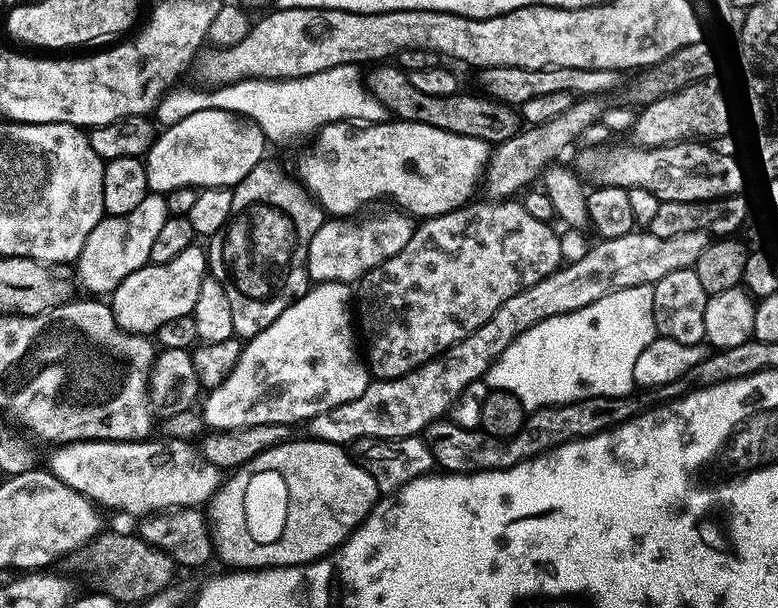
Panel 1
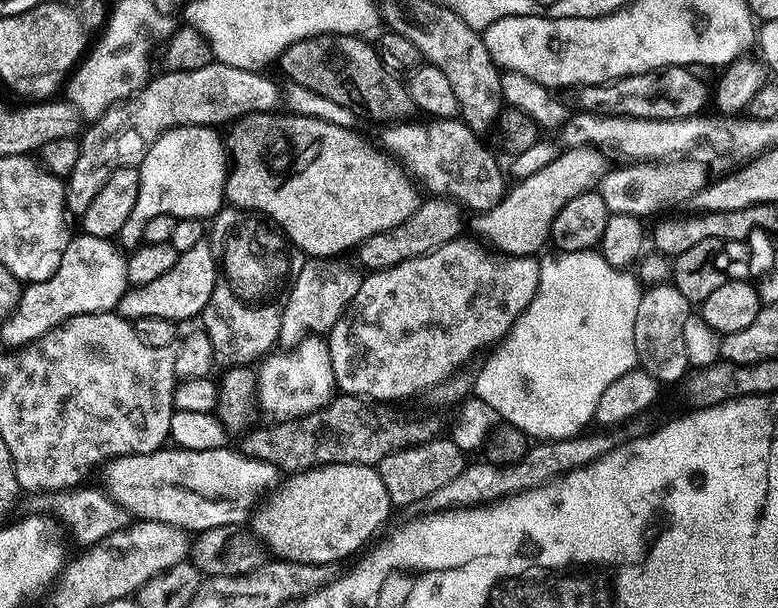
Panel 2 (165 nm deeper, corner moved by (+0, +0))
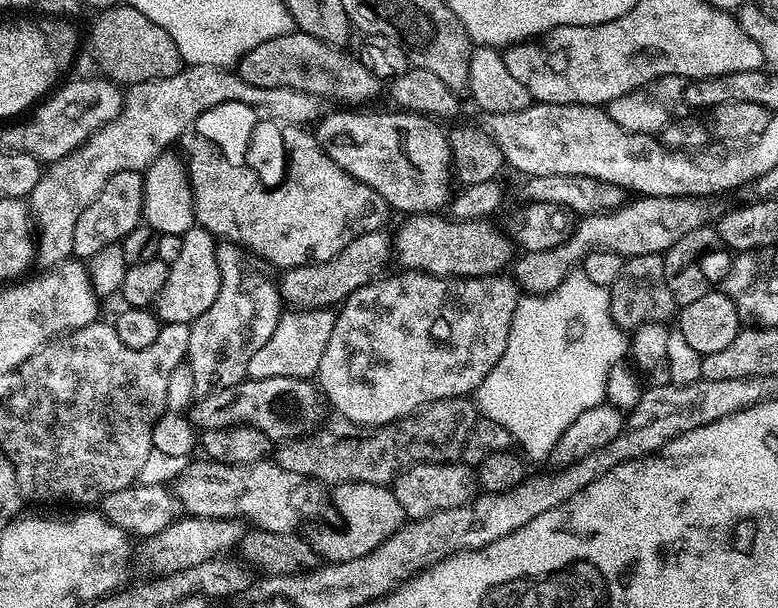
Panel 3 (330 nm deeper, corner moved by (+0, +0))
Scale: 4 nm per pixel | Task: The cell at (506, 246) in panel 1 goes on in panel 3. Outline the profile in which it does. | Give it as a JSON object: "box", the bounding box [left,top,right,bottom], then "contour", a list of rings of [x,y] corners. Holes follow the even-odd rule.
{"box":[318,270,522,426],"contour":[[[400,270],[397,273],[397,276],[385,275],[383,278],[377,278],[371,284],[354,290],[354,294],[350,294],[344,299],[344,303],[339,305],[336,312],[334,330],[330,330],[330,342],[326,342],[326,354],[322,354],[322,362],[318,373],[318,387],[324,393],[327,403],[331,407],[333,404],[340,411],[337,413],[343,419],[355,424],[367,424],[369,426],[389,424],[395,420],[400,420],[403,416],[408,416],[411,412],[417,412],[422,406],[426,406],[435,400],[445,400],[455,396],[468,396],[475,393],[476,389],[480,387],[480,384],[486,378],[486,374],[490,374],[490,370],[494,370],[498,358],[502,358],[502,354],[506,350],[506,342],[510,338],[510,326],[514,318],[514,310],[518,306],[522,295],[515,279],[508,274],[449,278],[446,276],[431,276],[425,272],[409,272],[407,270]]]}

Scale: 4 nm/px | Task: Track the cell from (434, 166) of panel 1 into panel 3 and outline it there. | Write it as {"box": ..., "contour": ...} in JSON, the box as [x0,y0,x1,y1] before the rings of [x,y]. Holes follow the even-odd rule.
{"box":[182,126,390,270],"contour":[[[298,126],[291,136],[294,141],[292,180],[288,180],[288,188],[280,188],[280,192],[264,192],[261,195],[243,196],[236,189],[227,189],[220,178],[220,173],[210,165],[208,150],[198,138],[201,129],[193,129],[184,133],[182,145],[186,157],[188,181],[192,184],[192,205],[196,211],[196,224],[207,232],[230,244],[239,244],[245,253],[261,256],[268,264],[273,264],[277,270],[297,268],[307,264],[326,262],[334,258],[358,234],[379,232],[385,227],[384,219],[390,215],[390,209],[384,200],[371,189],[356,180],[350,174],[343,172],[324,152],[316,141],[315,135],[307,127]]]}

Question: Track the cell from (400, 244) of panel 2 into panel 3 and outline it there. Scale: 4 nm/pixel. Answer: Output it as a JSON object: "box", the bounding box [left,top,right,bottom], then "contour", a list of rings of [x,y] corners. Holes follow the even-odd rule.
{"box":[278,230,390,310],"contour":[[[381,230],[358,234],[358,238],[354,238],[346,250],[334,254],[334,258],[326,262],[283,269],[281,276],[284,277],[278,280],[281,301],[292,310],[331,309],[343,304],[347,296],[354,294],[354,290],[371,284],[385,271],[384,266],[388,260],[390,262],[390,236],[386,233]]]}

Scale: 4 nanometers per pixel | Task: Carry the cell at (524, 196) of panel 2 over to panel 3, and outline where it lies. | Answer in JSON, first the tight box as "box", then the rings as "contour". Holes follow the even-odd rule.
{"box":[394,214,514,278],"contour":[[[421,214],[421,215],[409,215],[404,221],[405,224],[397,230],[396,236],[394,232],[394,260],[400,263],[399,267],[401,269],[407,270],[409,272],[425,272],[431,276],[446,276],[449,278],[463,278],[465,276],[494,276],[503,273],[505,269],[513,263],[514,260],[514,245],[507,235],[502,234],[496,228],[491,228],[489,221],[487,219],[477,219],[477,220],[456,220],[451,219],[444,214]]]}

